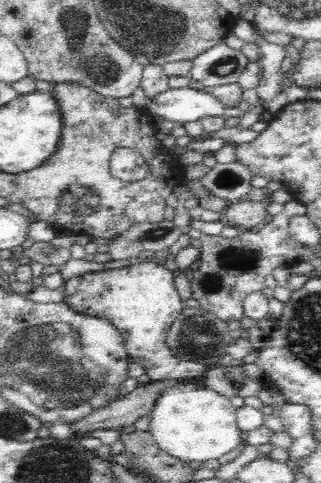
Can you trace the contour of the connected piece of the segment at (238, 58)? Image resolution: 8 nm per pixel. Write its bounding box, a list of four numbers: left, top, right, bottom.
[188,41,248,87]

